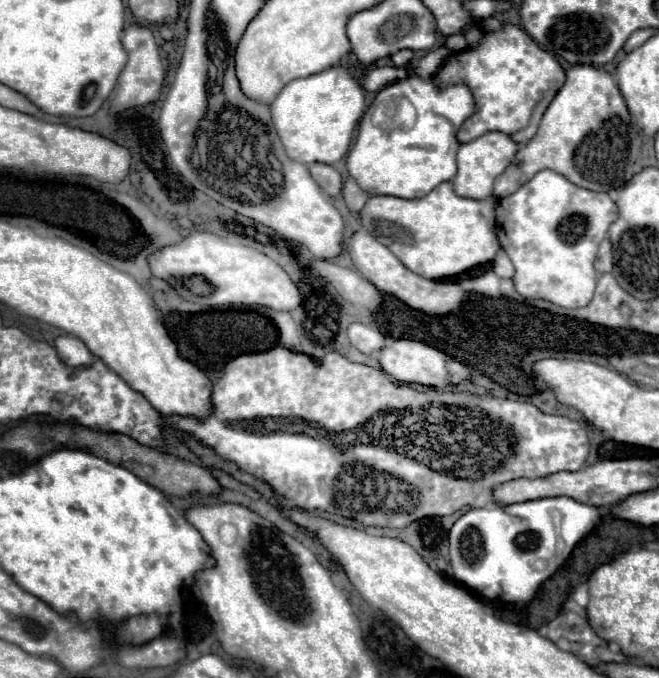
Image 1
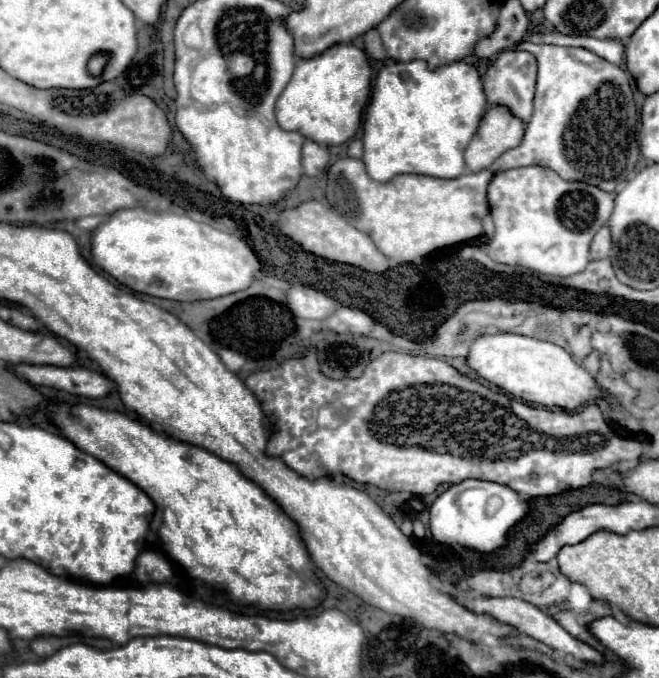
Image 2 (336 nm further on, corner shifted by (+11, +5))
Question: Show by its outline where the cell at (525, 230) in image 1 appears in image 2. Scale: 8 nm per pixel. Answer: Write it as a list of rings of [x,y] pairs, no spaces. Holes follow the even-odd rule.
[[[518,167],[500,171],[488,185],[490,215],[496,225],[494,239],[490,241],[490,257],[506,265],[522,265],[536,273],[568,277],[586,269],[590,261],[590,243],[596,231],[610,219],[614,199],[598,187],[580,181],[564,181],[560,175],[546,167]]]

